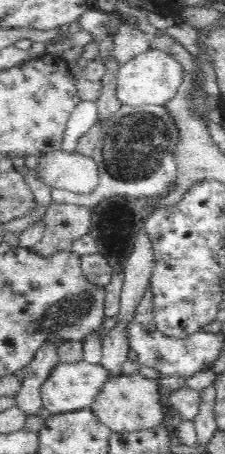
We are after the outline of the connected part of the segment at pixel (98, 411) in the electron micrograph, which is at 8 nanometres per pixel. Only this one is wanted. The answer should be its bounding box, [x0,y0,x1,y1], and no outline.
[89,372,163,432]

